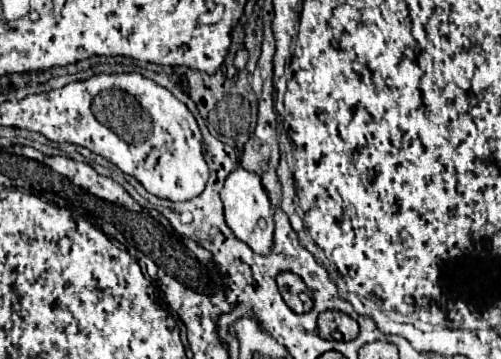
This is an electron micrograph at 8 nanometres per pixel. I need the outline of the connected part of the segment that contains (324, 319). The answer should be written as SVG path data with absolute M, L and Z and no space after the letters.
M326 310L318 316L318 334L324 340L332 340L332 332L342 332L344 340L354 340L358 336L358 322L352 320L348 314L338 310Z

